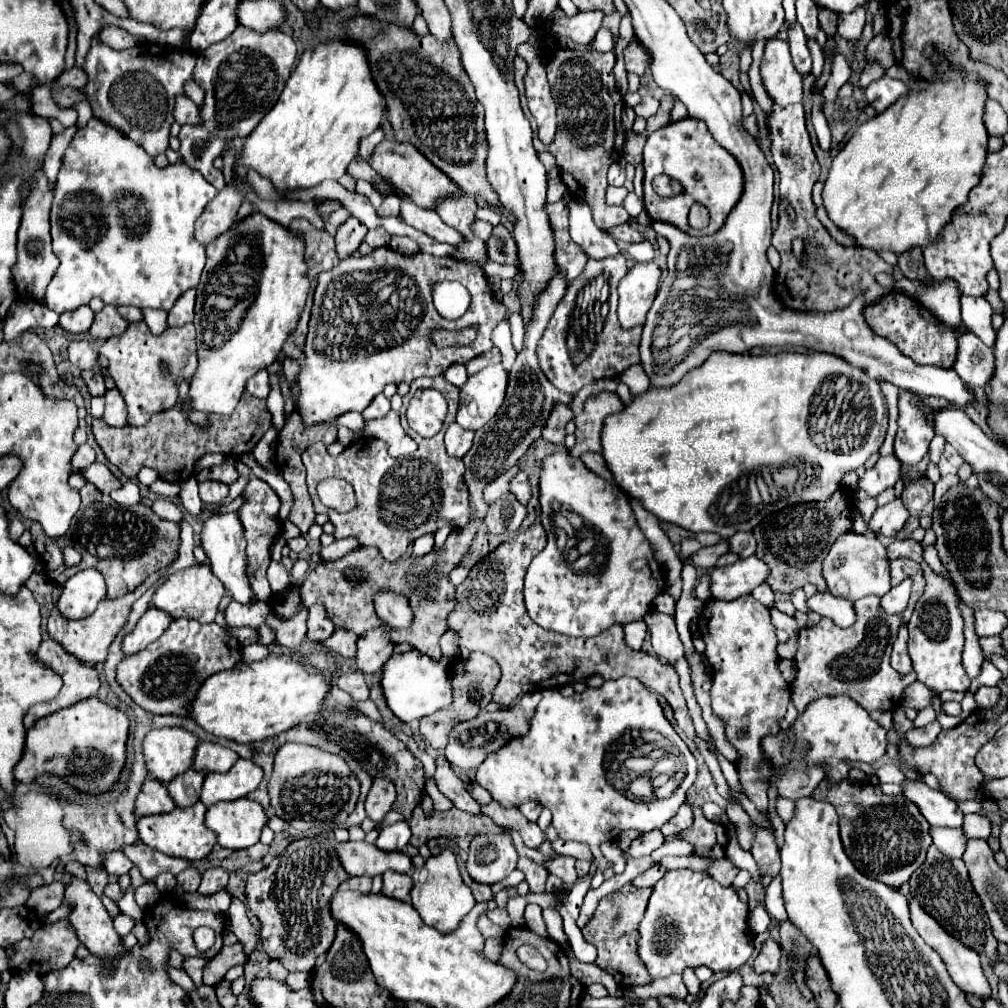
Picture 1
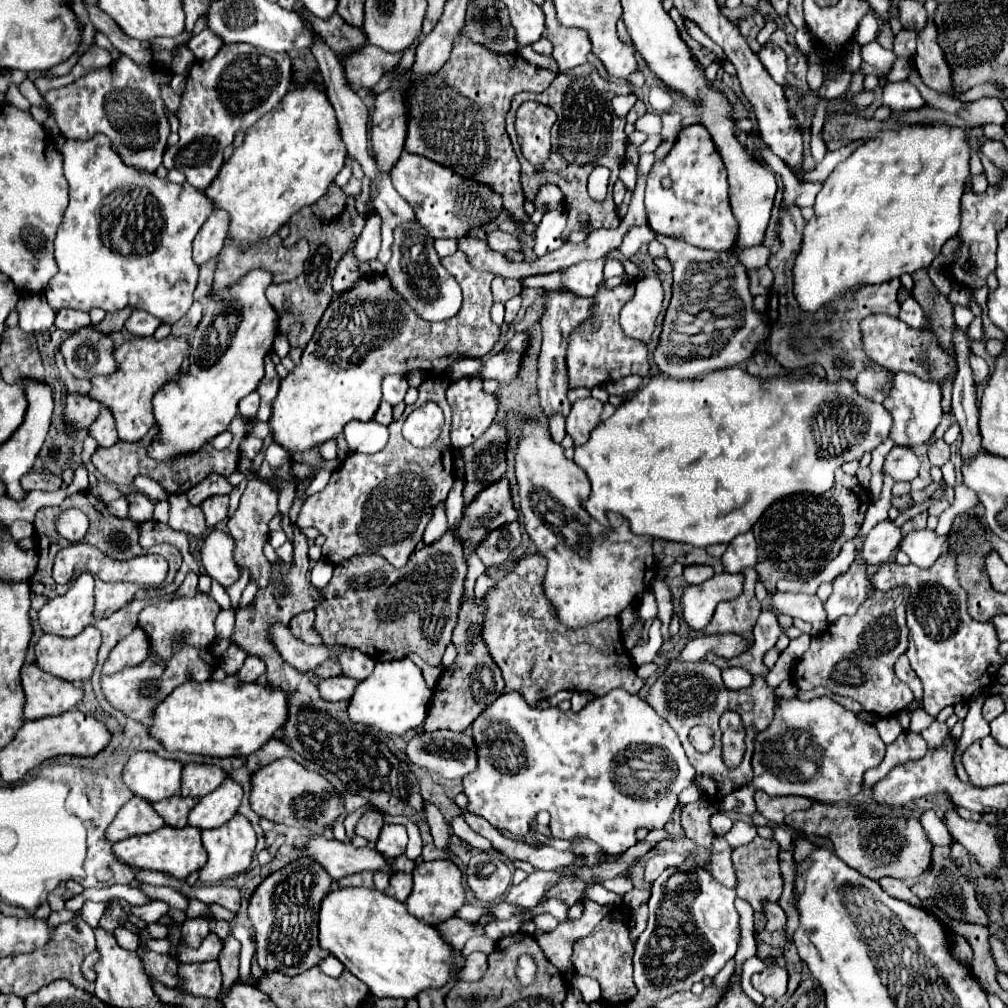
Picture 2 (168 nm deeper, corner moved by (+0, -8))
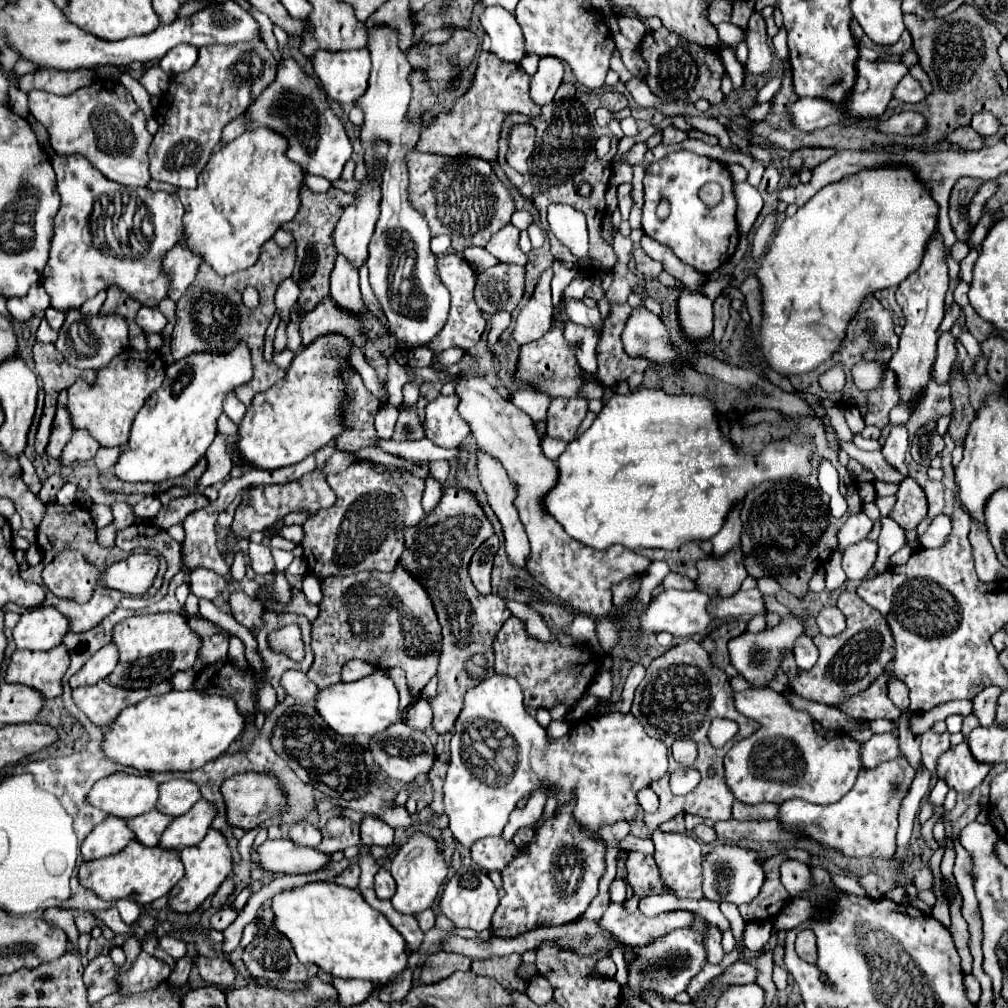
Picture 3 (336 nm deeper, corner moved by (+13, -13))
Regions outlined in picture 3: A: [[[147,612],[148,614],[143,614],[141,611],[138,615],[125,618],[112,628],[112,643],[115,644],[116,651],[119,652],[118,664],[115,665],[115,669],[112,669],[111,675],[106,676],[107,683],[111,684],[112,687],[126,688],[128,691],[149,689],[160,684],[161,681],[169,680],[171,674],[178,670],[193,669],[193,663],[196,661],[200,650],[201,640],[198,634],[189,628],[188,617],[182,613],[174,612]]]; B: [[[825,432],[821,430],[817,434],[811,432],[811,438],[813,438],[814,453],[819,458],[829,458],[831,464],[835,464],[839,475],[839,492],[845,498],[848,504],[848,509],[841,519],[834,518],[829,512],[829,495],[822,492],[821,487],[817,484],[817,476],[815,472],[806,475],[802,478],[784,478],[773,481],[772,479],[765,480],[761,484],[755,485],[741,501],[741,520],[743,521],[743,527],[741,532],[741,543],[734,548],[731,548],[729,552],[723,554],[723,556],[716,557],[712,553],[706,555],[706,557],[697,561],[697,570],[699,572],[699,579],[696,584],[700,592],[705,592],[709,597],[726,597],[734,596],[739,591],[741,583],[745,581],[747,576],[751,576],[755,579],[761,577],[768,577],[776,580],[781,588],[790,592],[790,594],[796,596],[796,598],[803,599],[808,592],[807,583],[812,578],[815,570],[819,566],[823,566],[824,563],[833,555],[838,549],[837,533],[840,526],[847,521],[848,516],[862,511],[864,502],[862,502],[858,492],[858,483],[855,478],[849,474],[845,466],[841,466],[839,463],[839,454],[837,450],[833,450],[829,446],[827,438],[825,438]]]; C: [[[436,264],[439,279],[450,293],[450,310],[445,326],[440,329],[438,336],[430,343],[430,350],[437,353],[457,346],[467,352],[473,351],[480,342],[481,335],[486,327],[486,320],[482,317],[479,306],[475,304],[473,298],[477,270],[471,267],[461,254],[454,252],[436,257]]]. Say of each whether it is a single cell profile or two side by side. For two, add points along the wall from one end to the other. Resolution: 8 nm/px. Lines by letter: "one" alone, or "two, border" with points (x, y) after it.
A: one
B: two, border (740, 545), (743, 564), (748, 574)
C: one

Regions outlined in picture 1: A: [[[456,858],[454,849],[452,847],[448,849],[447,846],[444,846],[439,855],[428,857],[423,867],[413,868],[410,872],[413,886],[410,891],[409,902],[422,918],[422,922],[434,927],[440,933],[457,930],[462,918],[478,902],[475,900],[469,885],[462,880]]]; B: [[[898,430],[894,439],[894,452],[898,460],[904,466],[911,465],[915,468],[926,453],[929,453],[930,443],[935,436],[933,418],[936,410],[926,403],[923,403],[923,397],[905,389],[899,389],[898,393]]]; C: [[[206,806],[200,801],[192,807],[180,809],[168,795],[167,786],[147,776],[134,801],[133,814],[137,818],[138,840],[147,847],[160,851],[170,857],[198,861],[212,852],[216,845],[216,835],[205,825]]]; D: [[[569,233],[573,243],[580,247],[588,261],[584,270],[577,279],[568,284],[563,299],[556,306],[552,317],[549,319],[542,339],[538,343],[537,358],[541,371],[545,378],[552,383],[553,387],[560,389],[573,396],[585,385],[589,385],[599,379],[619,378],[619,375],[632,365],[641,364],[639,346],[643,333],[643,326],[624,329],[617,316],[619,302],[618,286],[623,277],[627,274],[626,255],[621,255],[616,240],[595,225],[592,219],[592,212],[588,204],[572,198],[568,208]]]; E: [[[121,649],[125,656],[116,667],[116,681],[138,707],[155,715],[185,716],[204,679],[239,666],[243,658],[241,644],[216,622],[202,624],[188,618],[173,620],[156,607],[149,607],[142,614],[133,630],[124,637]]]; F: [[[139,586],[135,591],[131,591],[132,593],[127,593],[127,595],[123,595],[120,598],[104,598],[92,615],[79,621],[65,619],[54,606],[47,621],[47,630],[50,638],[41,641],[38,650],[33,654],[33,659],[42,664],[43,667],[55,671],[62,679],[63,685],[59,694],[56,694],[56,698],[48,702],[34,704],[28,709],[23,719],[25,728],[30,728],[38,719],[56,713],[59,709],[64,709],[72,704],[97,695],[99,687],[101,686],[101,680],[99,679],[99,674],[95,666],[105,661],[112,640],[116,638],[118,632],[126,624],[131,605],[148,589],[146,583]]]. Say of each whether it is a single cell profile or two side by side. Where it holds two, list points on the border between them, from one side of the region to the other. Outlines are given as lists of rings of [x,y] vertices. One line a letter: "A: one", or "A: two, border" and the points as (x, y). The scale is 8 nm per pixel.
A: one
B: one
C: two, border (176, 807), (170, 812), (137, 818)
D: two, border (620, 255), (608, 256), (598, 260), (594, 258), (588, 259)
E: two, border (173, 620), (158, 638), (142, 650), (125, 656)
F: two, border (50, 638), (82, 662), (94, 666)

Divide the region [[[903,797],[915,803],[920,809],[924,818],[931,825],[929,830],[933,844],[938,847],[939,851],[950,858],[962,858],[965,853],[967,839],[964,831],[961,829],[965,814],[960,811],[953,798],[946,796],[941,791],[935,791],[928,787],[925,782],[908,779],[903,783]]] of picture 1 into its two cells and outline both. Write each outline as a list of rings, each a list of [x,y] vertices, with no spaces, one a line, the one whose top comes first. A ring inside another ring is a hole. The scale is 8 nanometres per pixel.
[[[910,778],[903,783],[903,791],[902,796],[918,806],[931,826],[962,828],[965,814],[953,798]]]
[[[931,826],[929,830],[933,844],[939,851],[950,858],[962,858],[967,839],[961,828]]]

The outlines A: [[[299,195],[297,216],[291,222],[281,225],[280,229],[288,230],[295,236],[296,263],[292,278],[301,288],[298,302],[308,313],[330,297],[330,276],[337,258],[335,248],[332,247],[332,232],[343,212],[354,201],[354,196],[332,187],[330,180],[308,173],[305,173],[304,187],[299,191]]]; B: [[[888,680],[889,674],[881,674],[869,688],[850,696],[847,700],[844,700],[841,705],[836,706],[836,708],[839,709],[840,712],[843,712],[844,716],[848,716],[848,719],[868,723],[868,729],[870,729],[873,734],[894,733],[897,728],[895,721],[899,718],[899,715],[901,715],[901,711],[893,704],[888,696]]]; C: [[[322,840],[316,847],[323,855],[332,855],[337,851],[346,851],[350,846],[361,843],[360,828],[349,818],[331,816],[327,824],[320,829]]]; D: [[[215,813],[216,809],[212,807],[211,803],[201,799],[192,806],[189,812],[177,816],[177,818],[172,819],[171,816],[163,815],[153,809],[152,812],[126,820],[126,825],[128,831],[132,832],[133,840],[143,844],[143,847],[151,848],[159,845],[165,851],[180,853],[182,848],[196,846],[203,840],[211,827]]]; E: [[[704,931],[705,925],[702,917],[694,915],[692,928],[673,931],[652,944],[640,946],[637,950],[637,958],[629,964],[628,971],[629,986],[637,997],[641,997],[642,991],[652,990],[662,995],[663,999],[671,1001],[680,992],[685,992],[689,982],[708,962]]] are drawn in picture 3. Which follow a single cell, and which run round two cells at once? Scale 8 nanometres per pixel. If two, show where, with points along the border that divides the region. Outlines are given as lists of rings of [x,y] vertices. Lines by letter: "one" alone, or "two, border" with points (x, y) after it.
A: two, border (304, 187), (306, 186), (315, 192), (325, 191), (331, 187)
B: two, border (894, 722), (890, 719), (879, 717), (872, 719), (868, 723)
C: one
D: two, border (172, 819), (159, 836), (159, 844)
E: one

